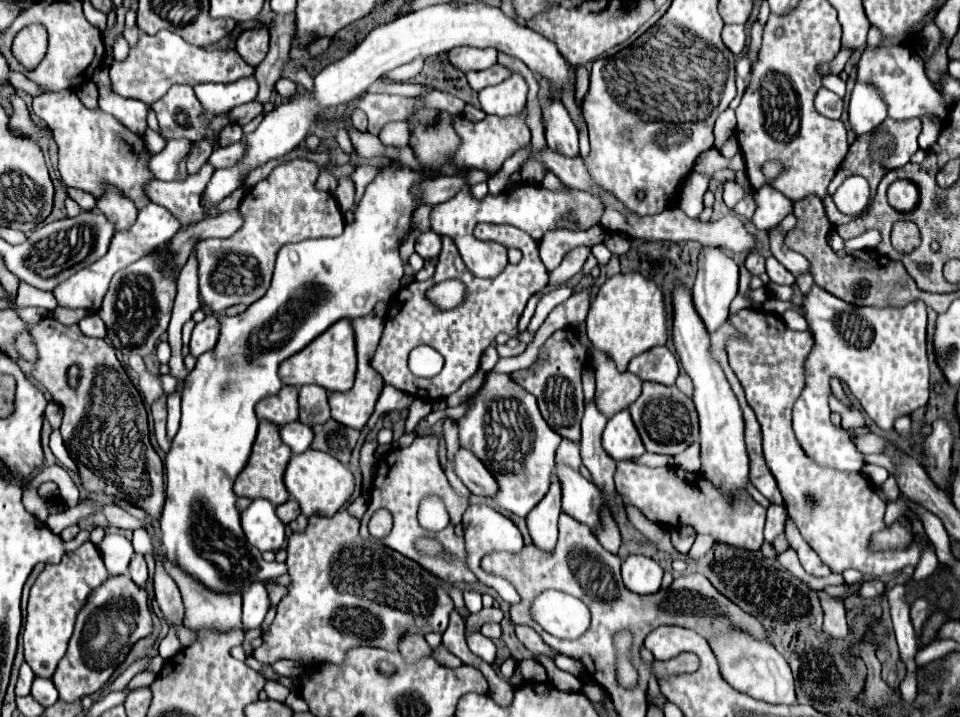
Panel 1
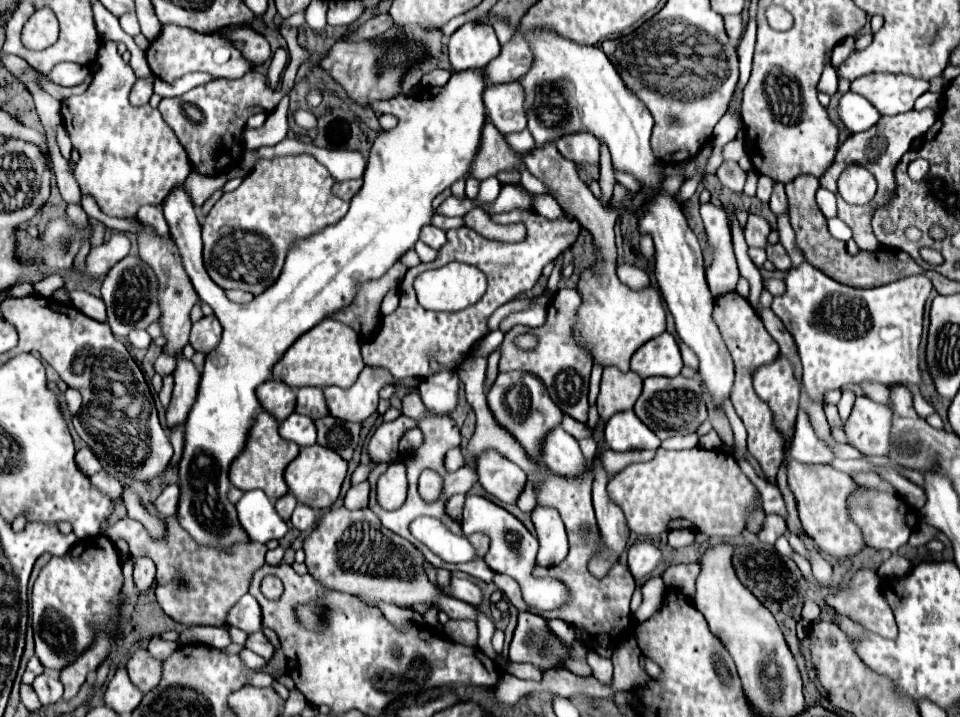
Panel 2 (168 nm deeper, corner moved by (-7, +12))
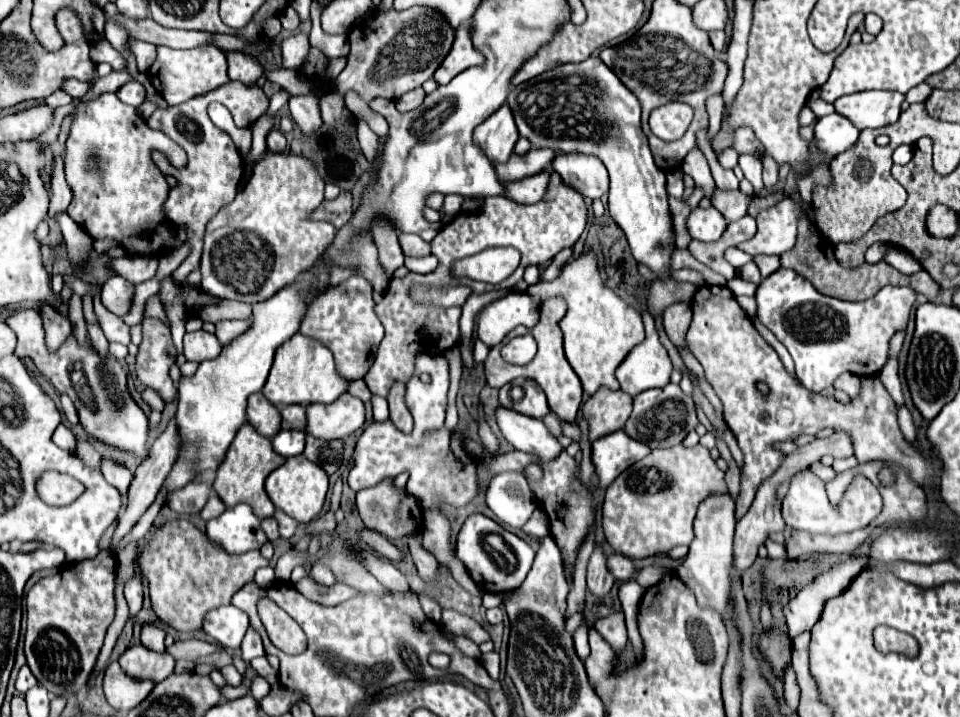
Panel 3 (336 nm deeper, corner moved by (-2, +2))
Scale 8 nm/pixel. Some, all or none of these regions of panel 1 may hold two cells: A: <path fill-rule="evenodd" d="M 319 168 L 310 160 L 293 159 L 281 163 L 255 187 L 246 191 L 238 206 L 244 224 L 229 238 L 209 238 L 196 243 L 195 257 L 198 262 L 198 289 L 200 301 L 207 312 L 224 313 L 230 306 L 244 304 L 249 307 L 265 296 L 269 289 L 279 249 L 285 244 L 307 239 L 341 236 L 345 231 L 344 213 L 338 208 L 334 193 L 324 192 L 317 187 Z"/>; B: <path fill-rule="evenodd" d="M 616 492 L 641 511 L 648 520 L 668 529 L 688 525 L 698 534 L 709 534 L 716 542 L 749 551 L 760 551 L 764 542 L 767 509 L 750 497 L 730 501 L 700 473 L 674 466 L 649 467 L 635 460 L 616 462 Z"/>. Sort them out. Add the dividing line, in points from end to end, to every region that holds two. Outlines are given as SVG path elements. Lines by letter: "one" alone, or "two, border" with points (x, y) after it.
A: one
B: one

